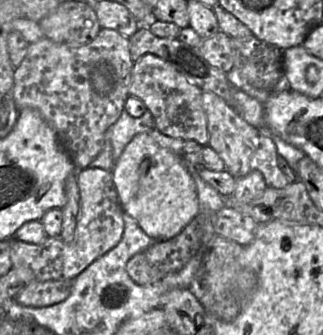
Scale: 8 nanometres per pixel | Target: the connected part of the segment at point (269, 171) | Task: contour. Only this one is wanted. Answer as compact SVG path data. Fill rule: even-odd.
M211 91L202 92L202 104L207 117L208 145L218 153L225 169L234 178L258 170L262 173L267 187L281 189L290 184L278 166L276 144L266 126L256 128L250 125L225 100Z

